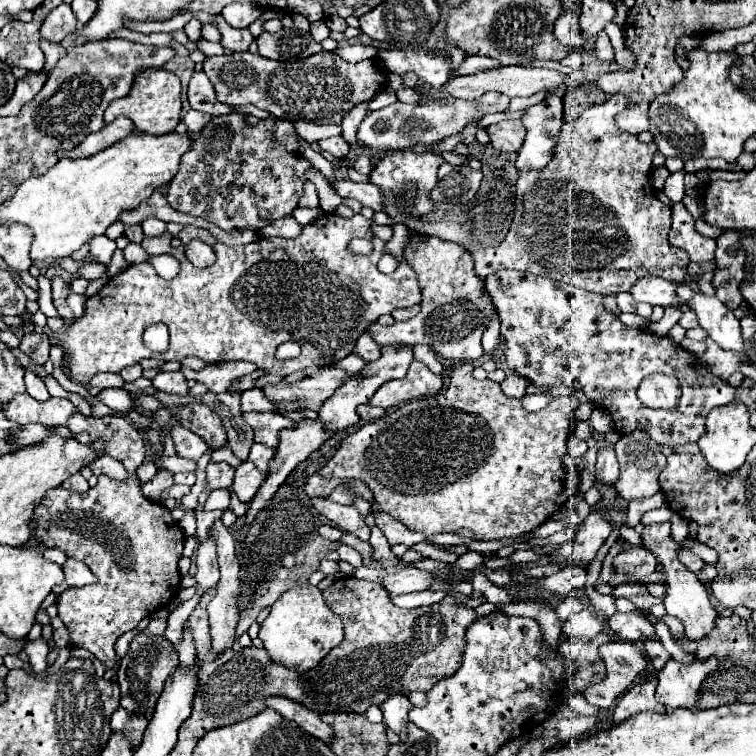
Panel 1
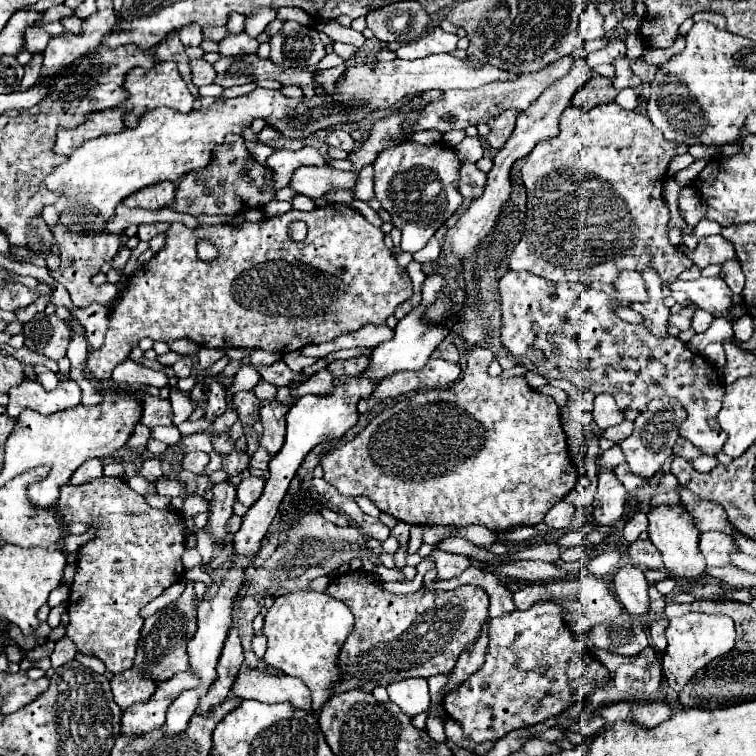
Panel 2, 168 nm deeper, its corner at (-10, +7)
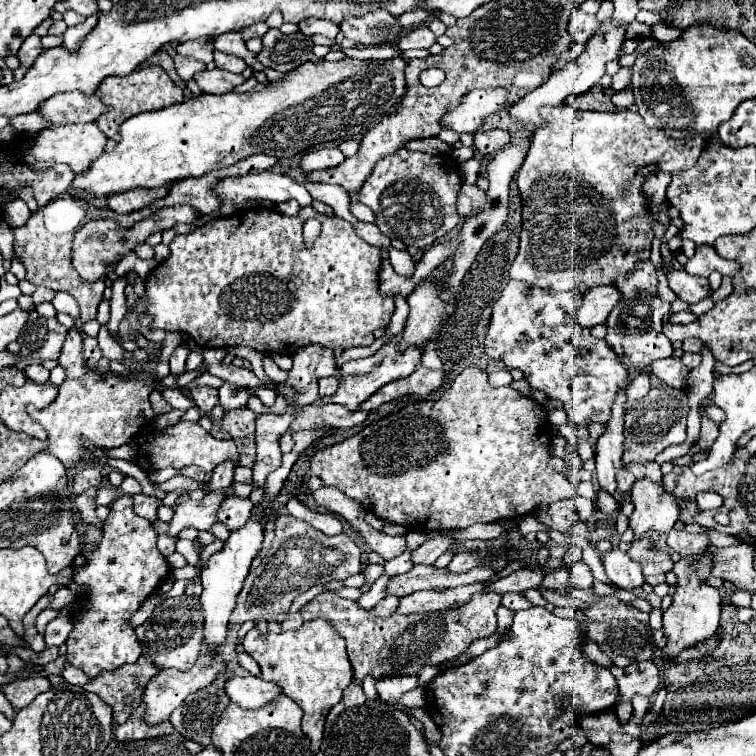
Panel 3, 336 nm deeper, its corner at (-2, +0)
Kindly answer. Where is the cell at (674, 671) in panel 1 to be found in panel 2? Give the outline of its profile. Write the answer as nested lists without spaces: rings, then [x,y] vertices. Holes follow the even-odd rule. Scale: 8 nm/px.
[[[686,614],[680,618],[672,618],[666,628],[668,648],[662,658],[664,676],[674,692],[682,692],[682,688],[694,678],[698,670],[708,666],[712,660],[724,656],[736,646],[736,630],[734,622],[728,616],[708,616],[708,614]]]

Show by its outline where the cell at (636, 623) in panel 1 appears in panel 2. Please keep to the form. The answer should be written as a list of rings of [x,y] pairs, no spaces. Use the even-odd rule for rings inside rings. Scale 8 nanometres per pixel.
[[[622,568],[614,576],[616,596],[622,602],[624,610],[632,616],[646,616],[650,610],[648,582],[640,568]]]

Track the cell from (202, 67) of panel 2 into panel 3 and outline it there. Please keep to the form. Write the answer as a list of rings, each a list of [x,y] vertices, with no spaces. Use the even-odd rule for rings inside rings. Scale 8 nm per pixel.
[[[174,55],[174,65],[176,65],[176,71],[178,71],[178,75],[184,79],[184,81],[188,81],[196,71],[202,71],[202,69],[206,69],[206,63],[202,63],[202,61],[198,61],[198,59],[194,59],[194,57],[184,57],[184,55]]]

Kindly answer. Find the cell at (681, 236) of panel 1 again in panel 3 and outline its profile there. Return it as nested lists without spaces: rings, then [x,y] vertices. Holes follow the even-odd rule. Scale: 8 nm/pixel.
[[[696,247],[694,257],[690,257],[684,267],[686,267],[686,271],[690,271],[692,275],[698,275],[698,277],[710,277],[710,273],[714,273],[714,271],[718,271],[720,275],[734,277],[740,271],[740,265],[736,261],[722,259],[714,251],[714,247]]]

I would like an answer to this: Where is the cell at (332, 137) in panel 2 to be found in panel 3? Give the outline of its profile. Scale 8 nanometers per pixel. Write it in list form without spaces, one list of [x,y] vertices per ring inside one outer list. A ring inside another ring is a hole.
[[[320,147],[316,151],[310,151],[306,153],[302,159],[300,159],[300,169],[304,173],[310,173],[310,171],[316,171],[316,169],[330,169],[330,167],[336,167],[344,161],[346,157],[342,155],[342,151],[338,147]]]

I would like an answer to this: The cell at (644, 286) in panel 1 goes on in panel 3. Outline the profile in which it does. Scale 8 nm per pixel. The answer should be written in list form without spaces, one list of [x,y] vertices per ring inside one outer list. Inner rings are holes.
[[[602,285],[602,287],[592,287],[584,293],[582,305],[576,315],[576,323],[580,327],[596,327],[606,321],[606,315],[618,305],[618,289],[614,285]]]

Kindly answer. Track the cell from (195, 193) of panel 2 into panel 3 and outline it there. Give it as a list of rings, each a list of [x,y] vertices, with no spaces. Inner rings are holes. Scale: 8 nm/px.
[[[178,205],[178,207],[162,209],[162,211],[154,213],[148,219],[142,219],[142,221],[134,223],[128,229],[122,227],[122,225],[118,225],[116,221],[110,221],[110,219],[94,219],[94,221],[82,225],[78,229],[78,233],[74,235],[74,241],[72,241],[72,265],[80,273],[80,277],[86,279],[86,281],[90,281],[90,283],[106,279],[110,275],[110,271],[114,269],[114,265],[124,255],[128,255],[138,245],[142,245],[152,233],[172,229],[178,223],[192,223],[196,217],[198,217],[198,213],[194,211],[194,207],[190,207],[190,205]]]

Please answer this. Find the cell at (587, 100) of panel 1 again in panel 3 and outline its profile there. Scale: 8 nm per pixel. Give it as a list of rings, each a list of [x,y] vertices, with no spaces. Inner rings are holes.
[[[594,85],[590,91],[582,95],[568,97],[566,103],[574,109],[592,109],[592,111],[616,111],[616,105],[610,101],[608,89],[602,85]]]

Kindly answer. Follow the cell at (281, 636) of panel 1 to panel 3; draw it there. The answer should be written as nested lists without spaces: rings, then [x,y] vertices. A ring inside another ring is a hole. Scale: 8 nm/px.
[[[326,619],[306,621],[298,631],[284,631],[280,635],[260,633],[250,629],[242,639],[246,653],[260,665],[262,679],[278,683],[282,693],[294,699],[304,711],[302,731],[310,739],[310,749],[318,751],[328,711],[340,703],[344,689],[354,681],[354,671],[346,653],[346,643],[338,637],[332,623]]]

